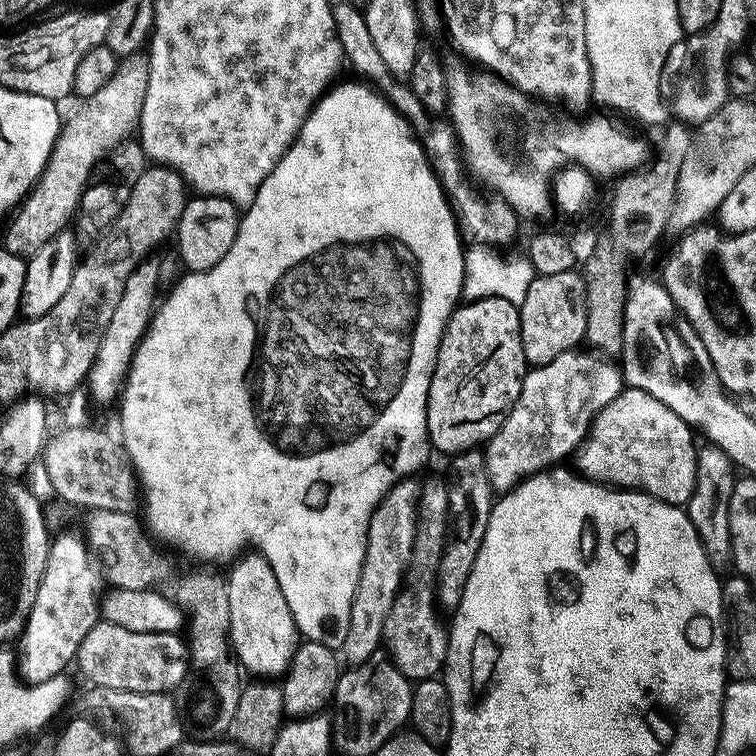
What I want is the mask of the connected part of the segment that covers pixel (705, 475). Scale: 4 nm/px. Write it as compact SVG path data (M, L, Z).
M701 447L696 454L696 485L694 494L689 498L686 511L702 546L706 550L708 560L713 568L723 570L732 564L732 535L730 534L730 494L738 479L737 469L718 447Z

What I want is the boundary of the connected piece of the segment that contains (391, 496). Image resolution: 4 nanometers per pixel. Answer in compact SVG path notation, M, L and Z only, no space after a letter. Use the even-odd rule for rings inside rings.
M409 478L407 480L400 481L399 484L396 484L387 494L382 498L382 502L377 506L374 510L374 514L370 520L370 526L368 527L368 537L366 538L366 554L364 555L364 561L362 562L362 574L358 578L358 590L354 594L354 606L350 606L350 630L346 630L346 642L344 643L344 647L342 649L342 656L345 661L346 659L352 666L357 666L365 663L369 658L375 657L377 654L376 647L379 649L382 644L382 637L384 634L384 623L386 622L386 614L390 614L390 606L394 598L396 597L399 588L404 580L404 572L408 565L409 560L412 556L412 546L413 546L413 538L416 536L416 505L419 499L419 489L418 484L415 479Z

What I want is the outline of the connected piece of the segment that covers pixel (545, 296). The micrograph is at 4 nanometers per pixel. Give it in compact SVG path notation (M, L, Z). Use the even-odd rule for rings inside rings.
M579 271L533 275L520 309L522 350L529 365L549 363L563 352L573 351L586 334L586 286ZM576 344L576 345L575 345Z

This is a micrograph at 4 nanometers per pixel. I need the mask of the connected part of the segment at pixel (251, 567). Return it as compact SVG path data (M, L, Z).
M259 554L243 555L228 574L230 598L230 634L233 653L245 673L253 672L256 678L272 678L276 672L276 656L291 661L302 643L300 631L292 617L292 608L282 594L282 586L266 558Z

